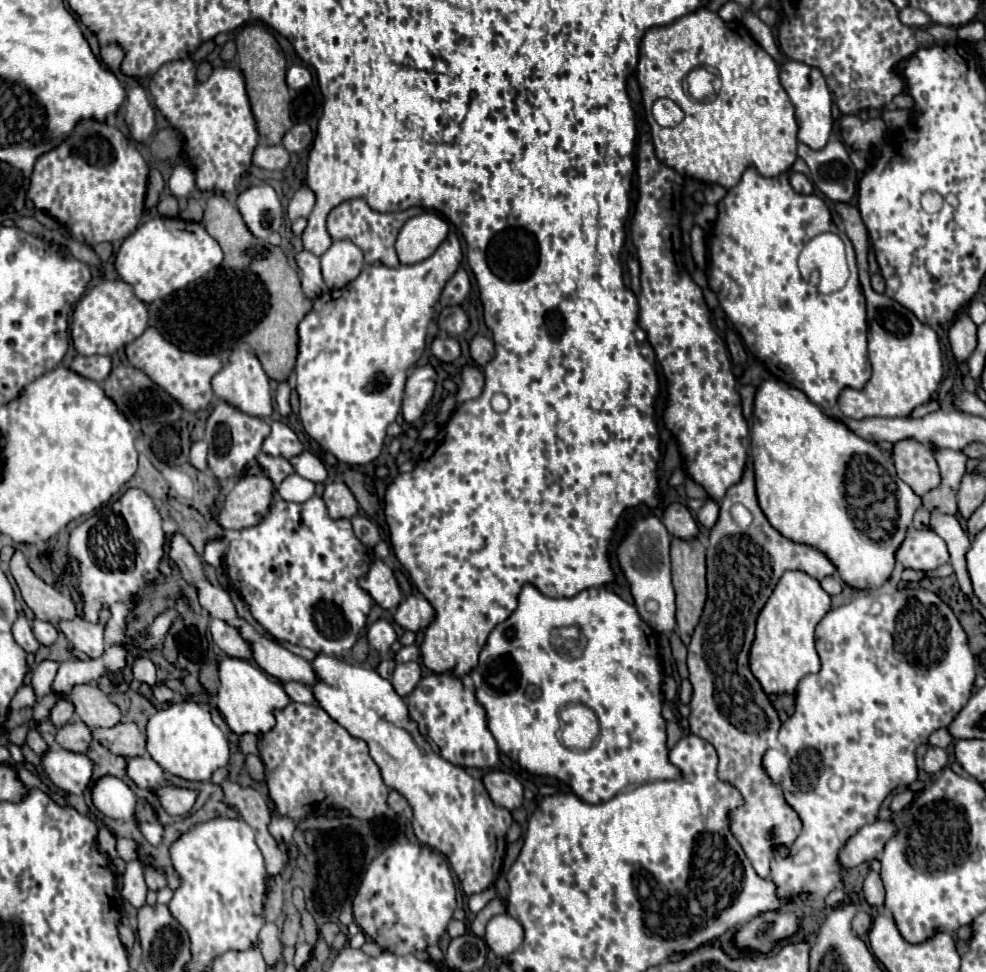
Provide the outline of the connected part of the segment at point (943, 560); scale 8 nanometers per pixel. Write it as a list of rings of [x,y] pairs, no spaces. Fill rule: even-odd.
[[[907,528],[907,536],[895,550],[895,560],[901,570],[933,572],[949,562],[947,546],[941,546],[941,538],[933,530]]]

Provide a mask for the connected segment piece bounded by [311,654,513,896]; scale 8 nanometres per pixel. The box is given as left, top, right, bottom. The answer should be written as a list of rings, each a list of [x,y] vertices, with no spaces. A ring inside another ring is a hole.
[[[317,654],[311,660],[311,668],[317,676],[317,682],[311,686],[317,704],[353,738],[367,742],[383,782],[405,796],[413,808],[417,840],[443,852],[467,896],[491,888],[499,876],[507,848],[505,836],[513,822],[511,812],[493,804],[479,778],[471,776],[461,766],[449,764],[425,744],[417,726],[409,720],[405,700],[377,670],[361,668],[345,658],[327,654]]]

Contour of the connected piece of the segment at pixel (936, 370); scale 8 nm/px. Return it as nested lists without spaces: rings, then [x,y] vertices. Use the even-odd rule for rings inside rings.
[[[837,204],[837,212],[845,220],[845,232],[853,242],[859,266],[859,280],[867,298],[867,320],[869,320],[869,362],[873,366],[873,374],[869,384],[863,390],[845,388],[841,392],[839,410],[849,420],[863,420],[871,416],[909,416],[917,406],[925,404],[939,388],[943,378],[943,350],[937,332],[923,324],[911,310],[895,302],[885,294],[877,294],[869,284],[869,266],[867,266],[867,228],[861,220],[857,206],[849,204],[849,208],[841,208]]]

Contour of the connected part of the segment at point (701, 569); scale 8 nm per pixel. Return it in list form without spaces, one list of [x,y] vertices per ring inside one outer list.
[[[699,538],[685,542],[685,540],[671,540],[671,568],[673,568],[673,588],[677,594],[677,632],[687,646],[691,634],[703,614],[703,606],[707,600],[707,582],[705,582],[705,546]]]

